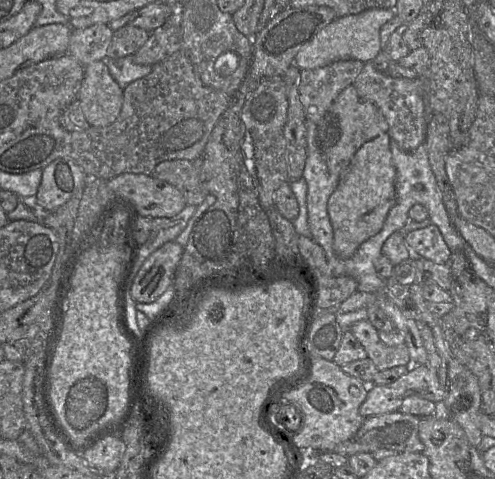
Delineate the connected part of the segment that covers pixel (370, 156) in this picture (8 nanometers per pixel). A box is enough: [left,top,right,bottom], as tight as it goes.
[328,132,396,258]

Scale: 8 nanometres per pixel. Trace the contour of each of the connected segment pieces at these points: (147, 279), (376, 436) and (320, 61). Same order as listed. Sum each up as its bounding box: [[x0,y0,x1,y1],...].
[[131,241,184,303],[332,411,425,457],[294,8,395,70]]

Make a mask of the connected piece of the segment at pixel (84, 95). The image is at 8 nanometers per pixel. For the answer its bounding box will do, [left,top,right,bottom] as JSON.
[78,61,123,127]

